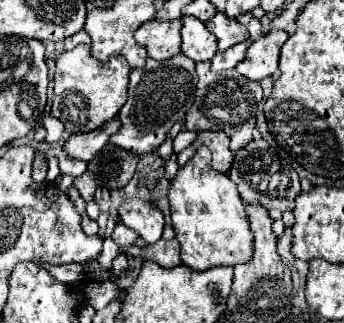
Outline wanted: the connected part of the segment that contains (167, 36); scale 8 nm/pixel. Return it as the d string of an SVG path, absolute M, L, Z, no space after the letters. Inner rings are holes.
M151 19L135 31L135 41L147 49L147 55L155 61L165 61L181 51L181 19L157 21Z

